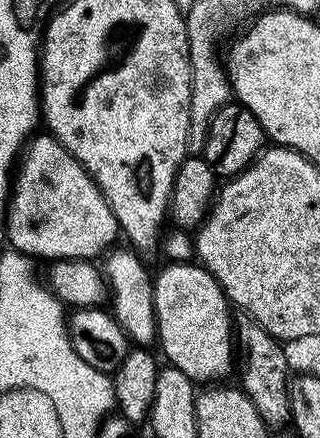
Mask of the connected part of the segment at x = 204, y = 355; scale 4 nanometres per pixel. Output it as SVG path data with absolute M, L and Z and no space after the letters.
M168 264L165 267L160 275L155 275L152 287L158 346L172 361L169 363L193 383L216 384L227 379L224 377L232 366L232 354L234 358L234 321L224 289L203 265Z

